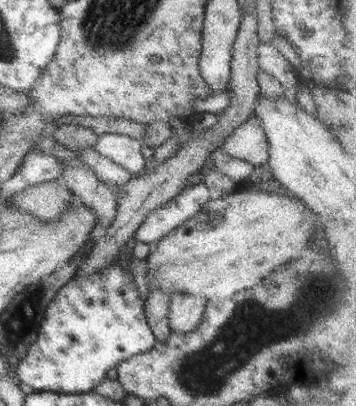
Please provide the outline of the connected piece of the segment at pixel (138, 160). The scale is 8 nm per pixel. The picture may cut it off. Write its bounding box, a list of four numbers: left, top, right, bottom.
[94,133,146,175]

